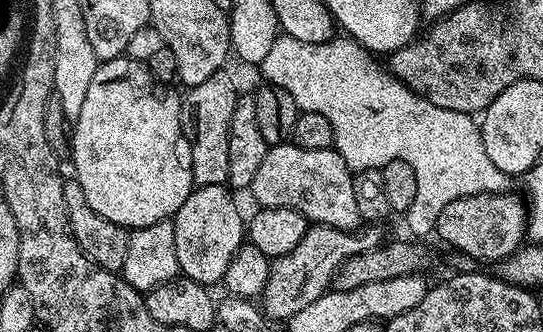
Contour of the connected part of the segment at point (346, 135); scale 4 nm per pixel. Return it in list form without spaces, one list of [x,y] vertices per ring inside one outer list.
[[[280,35],[272,51],[268,51],[267,57],[262,60],[260,72],[269,84],[284,87],[301,112],[316,111],[316,115],[324,115],[324,119],[332,123],[334,148],[352,171],[381,169],[392,163],[392,159],[404,159],[404,163],[410,164],[412,171],[416,171],[416,199],[412,199],[412,207],[405,213],[404,221],[410,228],[411,238],[426,239],[422,237],[435,232],[440,211],[444,211],[448,203],[481,193],[505,193],[511,188],[511,178],[500,171],[492,159],[488,159],[484,151],[482,126],[471,114],[448,111],[448,107],[428,103],[428,99],[416,95],[403,81],[396,79],[389,68],[382,66],[381,69],[378,61],[377,56],[353,37],[338,35],[313,45]]]

